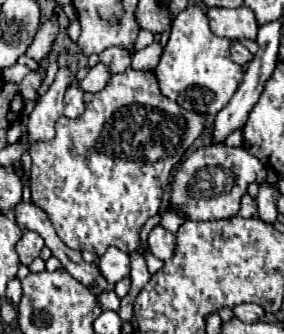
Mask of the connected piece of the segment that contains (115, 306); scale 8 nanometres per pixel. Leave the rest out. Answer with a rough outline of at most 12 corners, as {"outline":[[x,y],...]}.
{"outline":[[102,292],[102,310],[120,310],[120,298],[114,292]]}

